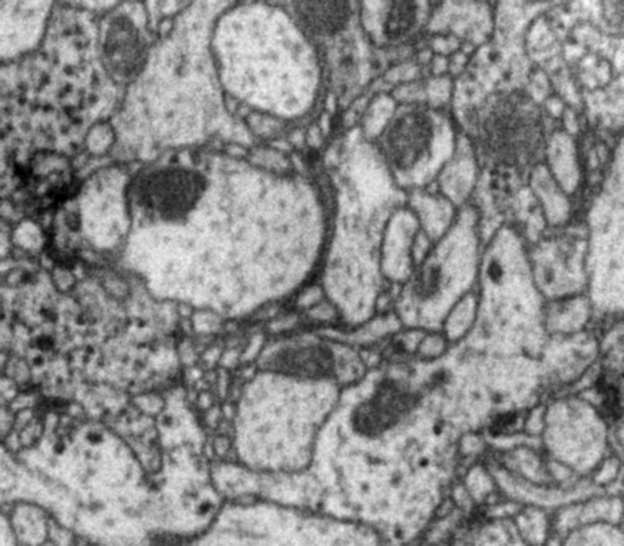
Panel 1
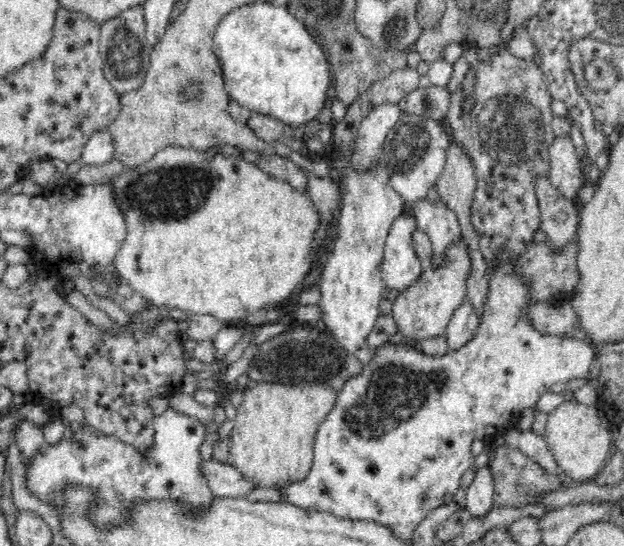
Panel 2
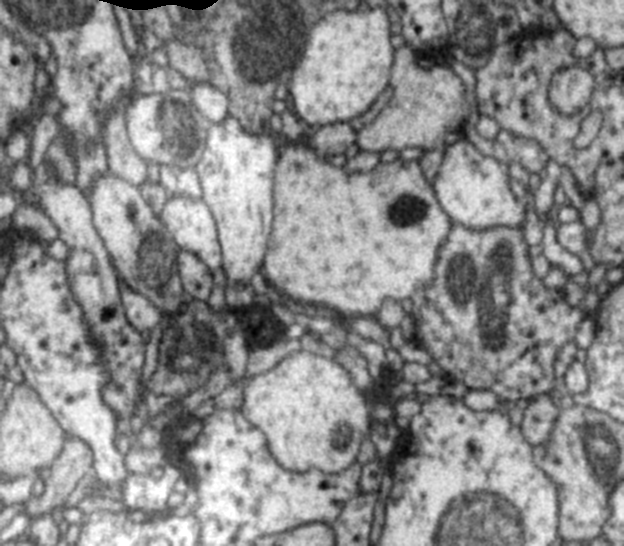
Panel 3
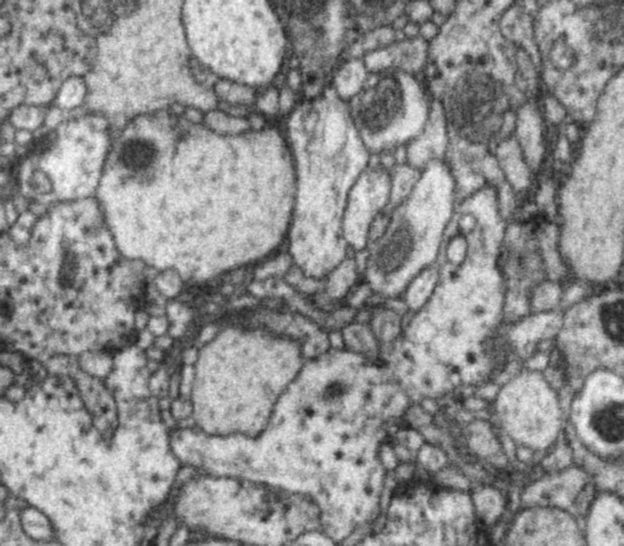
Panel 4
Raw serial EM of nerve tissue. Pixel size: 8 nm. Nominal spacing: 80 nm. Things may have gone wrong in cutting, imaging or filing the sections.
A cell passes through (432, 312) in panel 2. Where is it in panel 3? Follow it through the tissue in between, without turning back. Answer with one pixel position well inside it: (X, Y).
(146, 257)

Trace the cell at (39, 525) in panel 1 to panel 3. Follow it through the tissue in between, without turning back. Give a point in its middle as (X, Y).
(588, 454)

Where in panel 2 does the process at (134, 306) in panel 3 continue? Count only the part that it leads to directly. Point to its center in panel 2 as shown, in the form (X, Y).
(463, 325)

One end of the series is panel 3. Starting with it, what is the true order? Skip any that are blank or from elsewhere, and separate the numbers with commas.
3, 4, 1, 2

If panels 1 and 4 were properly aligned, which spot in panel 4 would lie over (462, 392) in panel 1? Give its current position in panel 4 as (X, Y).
(420, 370)

